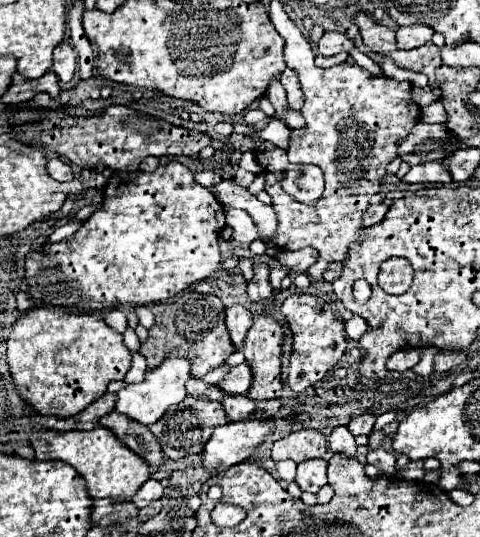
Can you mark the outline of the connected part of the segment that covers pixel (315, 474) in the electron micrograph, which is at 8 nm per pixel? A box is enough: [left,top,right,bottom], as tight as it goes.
[296,459,328,493]

